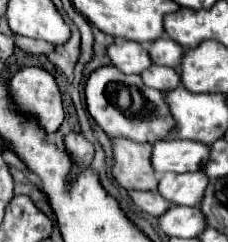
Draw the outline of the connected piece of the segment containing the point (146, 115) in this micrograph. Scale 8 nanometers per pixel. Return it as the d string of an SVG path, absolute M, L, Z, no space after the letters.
M115 65L99 67L91 73L85 83L85 97L91 117L111 139L125 137L135 143L155 143L175 129L175 119L165 103L165 95L147 87L139 75L125 75L115 69Z

